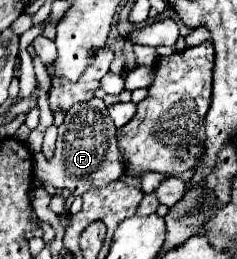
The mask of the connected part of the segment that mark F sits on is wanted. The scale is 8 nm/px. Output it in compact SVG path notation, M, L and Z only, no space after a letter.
M91 98L87 104L75 104L59 126L57 150L51 162L33 162L33 172L41 182L51 184L57 190L67 190L75 196L91 188L103 188L125 174L125 160L119 154L117 134L113 120L107 114L107 106L99 98Z

